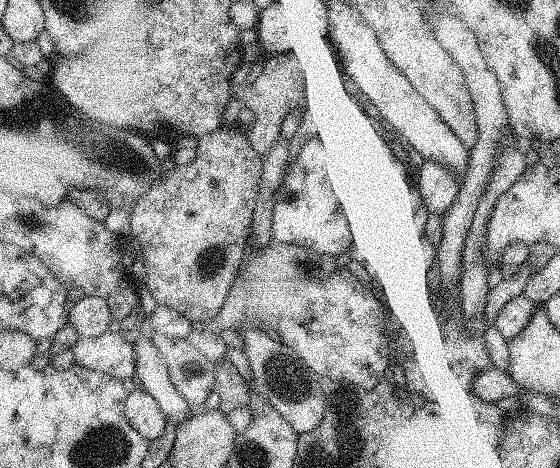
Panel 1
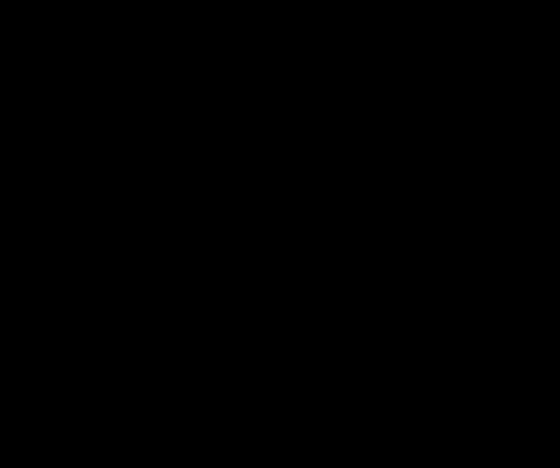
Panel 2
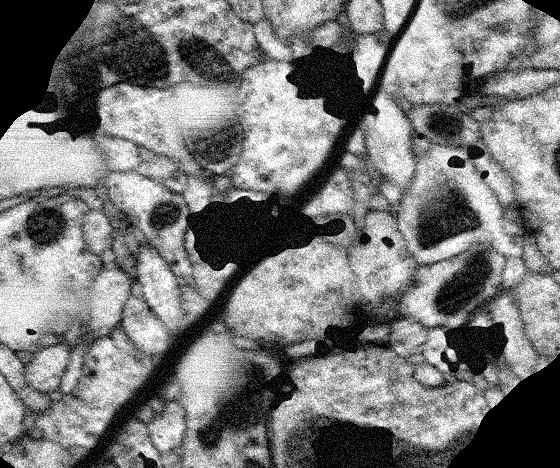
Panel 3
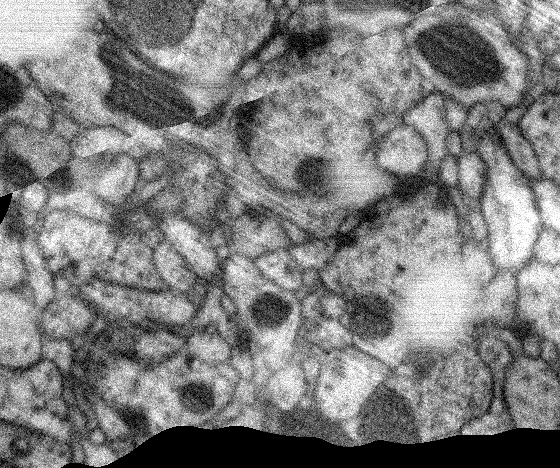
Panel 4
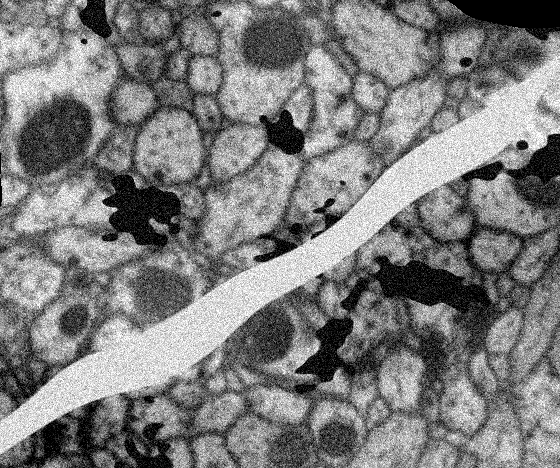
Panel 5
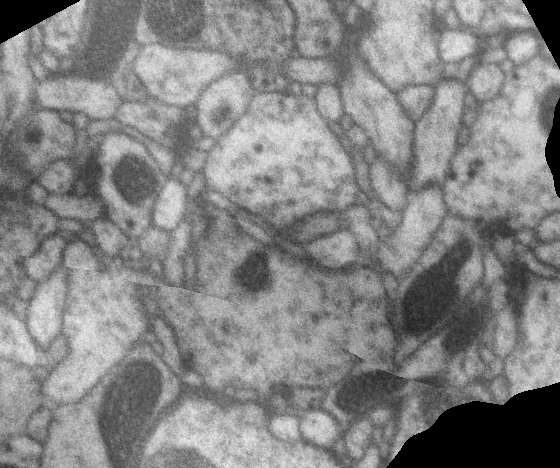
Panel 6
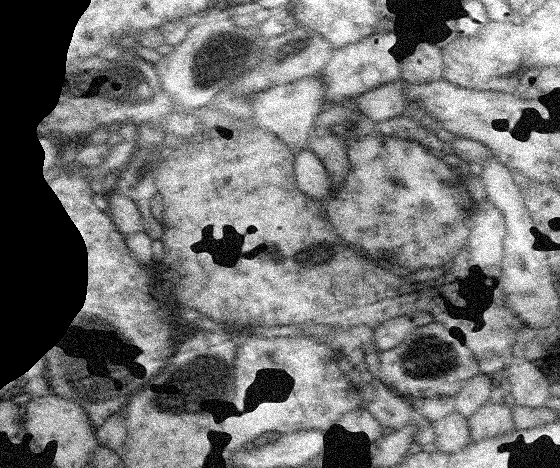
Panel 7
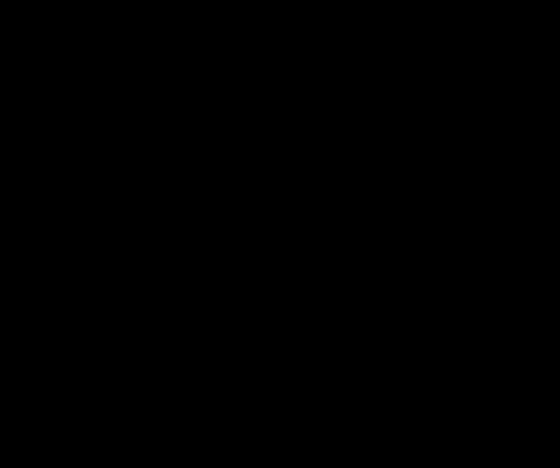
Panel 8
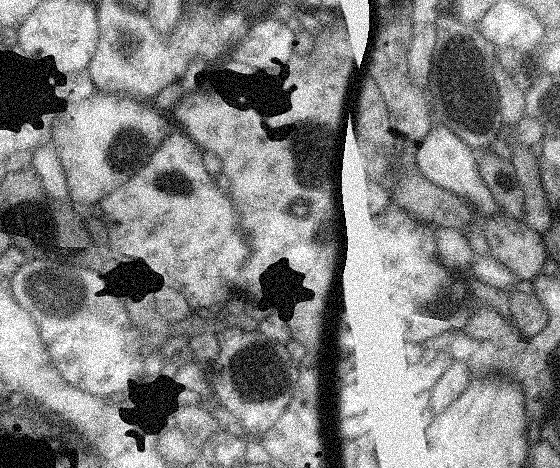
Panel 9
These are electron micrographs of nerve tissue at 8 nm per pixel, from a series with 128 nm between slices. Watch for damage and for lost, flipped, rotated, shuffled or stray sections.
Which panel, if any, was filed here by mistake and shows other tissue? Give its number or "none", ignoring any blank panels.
5

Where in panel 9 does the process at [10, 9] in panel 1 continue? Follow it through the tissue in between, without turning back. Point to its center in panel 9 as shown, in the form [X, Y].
[63, 33]

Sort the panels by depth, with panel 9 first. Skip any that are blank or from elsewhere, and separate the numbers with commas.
9, 7, 6, 4, 3, 1

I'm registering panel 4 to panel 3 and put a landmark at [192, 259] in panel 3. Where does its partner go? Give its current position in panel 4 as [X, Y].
[247, 261]

